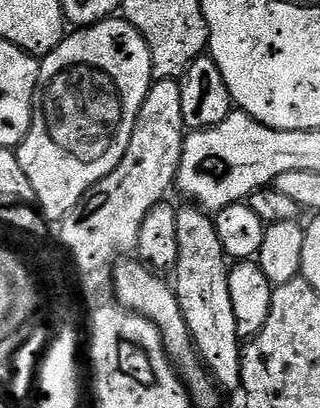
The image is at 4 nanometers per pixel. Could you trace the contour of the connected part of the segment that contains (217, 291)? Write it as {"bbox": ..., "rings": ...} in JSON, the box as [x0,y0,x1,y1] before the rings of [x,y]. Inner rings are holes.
{"bbox":[173,204,241,391],"rings":[[[194,204],[182,207],[177,216],[177,264],[173,271],[173,289],[203,365],[224,391],[238,391],[241,340],[237,336],[237,320],[229,297],[228,269],[229,259],[221,248],[221,236],[217,236],[214,217]]]}

